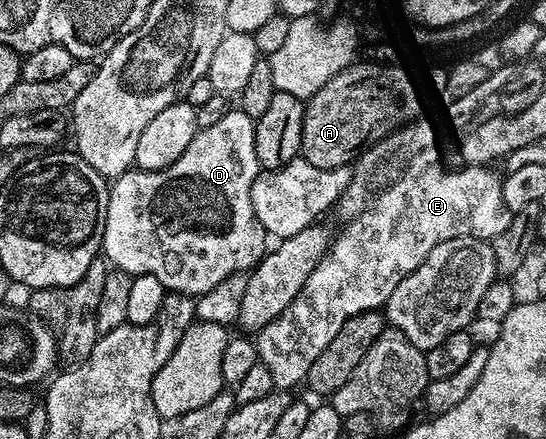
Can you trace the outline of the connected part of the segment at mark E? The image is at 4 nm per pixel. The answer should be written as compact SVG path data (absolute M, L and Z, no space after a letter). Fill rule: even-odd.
M418 118L412 122L402 123L394 132L386 134L382 140L374 139L356 157L355 163L351 168L349 184L345 187L339 199L339 209L349 221L345 224L345 229L341 233L332 237L329 249L325 257L315 266L315 270L311 270L311 278L307 278L307 282L303 286L303 290L299 290L299 294L295 298L295 302L291 302L291 306L287 306L287 310L283 310L283 314L279 314L279 318L275 318L269 324L268 331L274 332L277 336L285 336L286 344L281 344L277 348L277 352L281 356L285 356L285 368L291 372L306 371L307 365L315 362L315 358L319 358L319 354L323 354L323 350L327 350L327 342L331 342L331 338L335 338L335 334L339 334L339 330L343 330L343 326L351 318L355 318L355 314L363 314L364 312L376 312L384 309L385 304L391 298L391 294L395 294L395 286L399 286L399 282L403 282L403 278L407 278L407 274L411 274L422 262L427 258L427 254L431 254L431 250L435 250L435 246L439 246L439 242L447 242L451 238L459 238L460 236L474 236L480 240L494 241L499 234L508 232L514 227L515 216L514 209L509 208L505 201L505 190L503 187L502 177L497 177L492 172L493 168L489 166L460 166L454 172L444 172L441 169L441 148L437 145L437 132L433 129L433 124L424 118Z

